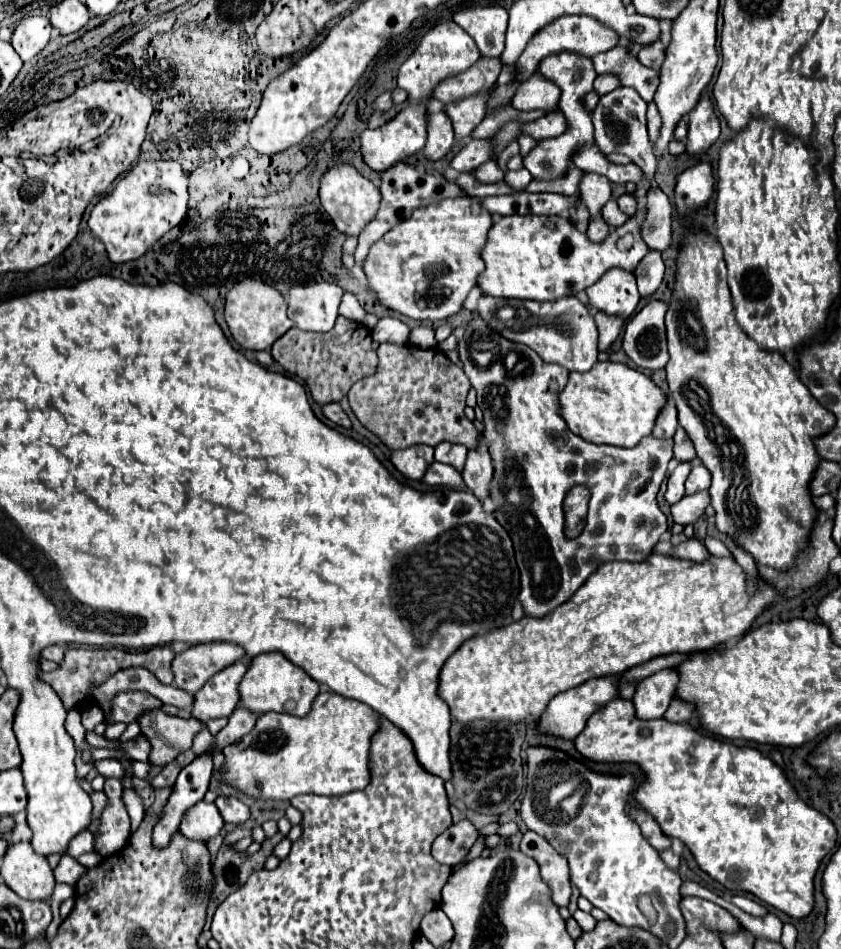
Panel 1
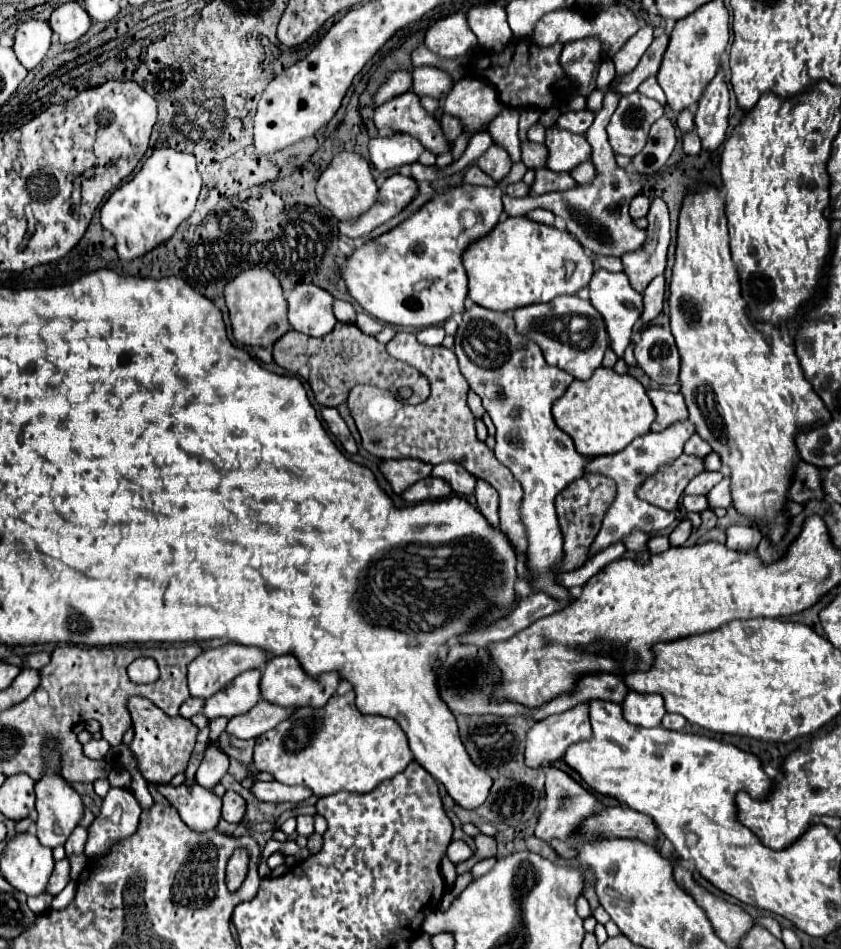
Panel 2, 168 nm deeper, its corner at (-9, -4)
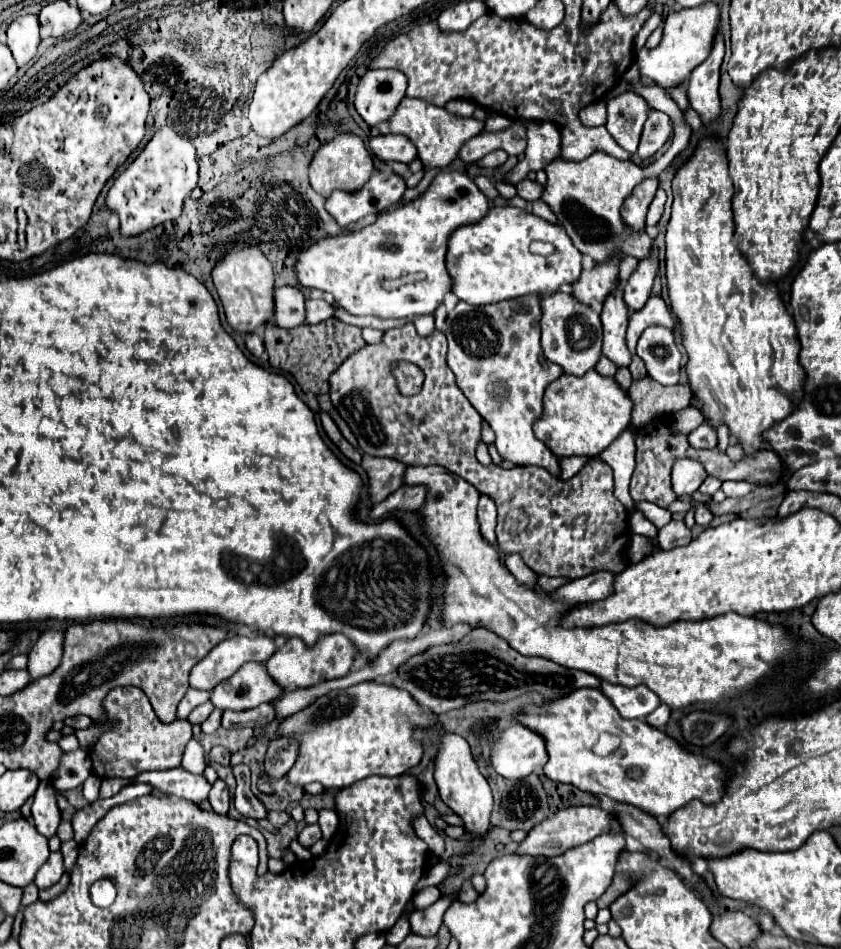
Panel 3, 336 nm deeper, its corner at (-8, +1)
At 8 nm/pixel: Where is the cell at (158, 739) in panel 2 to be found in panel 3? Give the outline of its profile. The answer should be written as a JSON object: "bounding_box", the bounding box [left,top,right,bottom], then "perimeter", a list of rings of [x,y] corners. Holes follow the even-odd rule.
{"bounding_box":[91,686,193,780],"perimeter":[[[135,686],[113,688],[113,692],[109,692],[109,696],[105,696],[105,710],[109,712],[107,718],[117,720],[119,724],[113,730],[103,732],[91,750],[93,772],[99,778],[119,776],[119,778],[133,780],[133,776],[137,776],[139,772],[169,770],[169,768],[177,768],[181,764],[183,750],[185,750],[187,742],[193,738],[189,720],[177,718],[171,724],[161,722],[155,716],[145,692]]]}

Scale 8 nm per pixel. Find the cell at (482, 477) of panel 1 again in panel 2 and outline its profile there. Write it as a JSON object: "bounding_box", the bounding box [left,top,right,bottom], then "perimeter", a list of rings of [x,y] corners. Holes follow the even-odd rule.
{"bounding_box":[476,481,498,529],"perimeter":[[[478,481],[476,485],[476,503],[480,513],[486,517],[486,521],[498,529],[498,493],[492,485],[486,481]]]}

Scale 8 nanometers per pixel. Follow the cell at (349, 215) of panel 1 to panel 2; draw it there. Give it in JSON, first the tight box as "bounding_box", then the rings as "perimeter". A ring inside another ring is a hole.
{"bounding_box":[316,151,378,221],"perimeter":[[[342,151],[342,153],[334,155],[332,161],[328,163],[328,167],[320,173],[318,183],[316,183],[316,195],[318,195],[320,203],[334,213],[336,219],[354,221],[376,203],[378,187],[372,177],[368,161],[358,153]]]}

